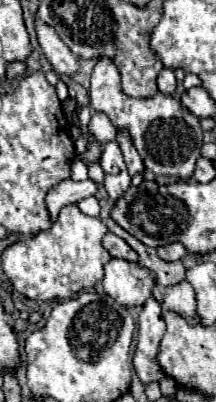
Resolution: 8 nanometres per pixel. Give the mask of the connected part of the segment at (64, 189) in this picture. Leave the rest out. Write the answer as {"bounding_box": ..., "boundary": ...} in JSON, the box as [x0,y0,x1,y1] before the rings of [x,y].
{"bounding_box":[46,180,98,218],"boundary":[[[64,180],[60,184],[56,184],[50,192],[48,192],[48,198],[46,198],[46,204],[48,204],[48,210],[52,214],[52,218],[58,216],[60,208],[62,206],[68,206],[68,204],[76,204],[88,196],[94,196],[98,192],[98,184],[94,180],[84,180],[84,182],[76,182],[76,180]]]}

